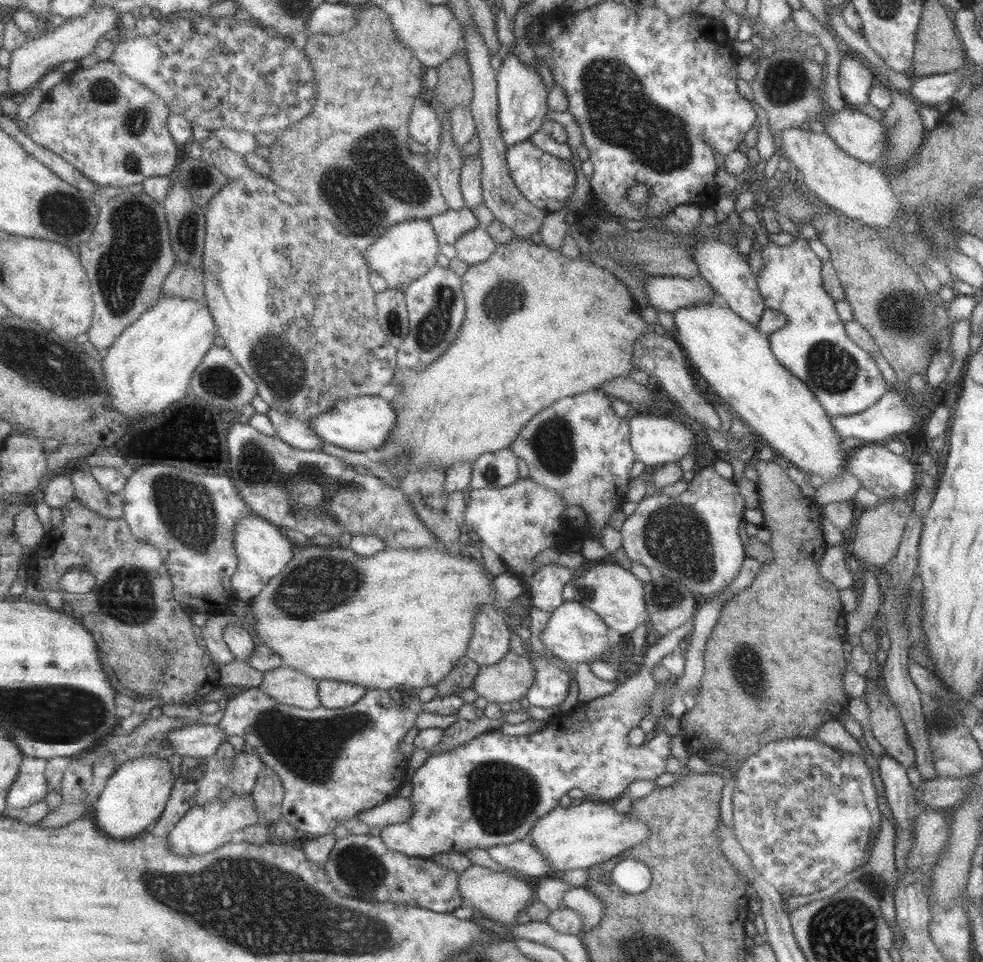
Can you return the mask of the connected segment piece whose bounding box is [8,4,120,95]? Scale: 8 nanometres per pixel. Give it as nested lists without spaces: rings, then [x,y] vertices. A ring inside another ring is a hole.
[[[96,6],[92,8],[85,16],[77,19],[65,20],[64,24],[51,30],[49,34],[43,34],[41,37],[32,37],[22,48],[17,48],[11,53],[10,78],[8,80],[12,93],[21,93],[26,95],[32,89],[37,88],[41,80],[58,68],[64,62],[79,61],[85,56],[93,55],[93,50],[97,48],[97,42],[105,32],[111,28],[120,28],[120,15],[116,10],[108,6]]]

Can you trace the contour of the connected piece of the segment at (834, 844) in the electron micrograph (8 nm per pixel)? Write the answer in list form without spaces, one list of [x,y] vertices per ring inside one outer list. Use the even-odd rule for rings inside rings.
[[[795,737],[768,742],[763,748],[759,748],[754,755],[743,759],[736,768],[737,772],[733,775],[732,794],[733,824],[731,826],[733,826],[733,834],[739,840],[745,854],[750,858],[753,868],[761,874],[768,884],[775,888],[783,900],[789,896],[810,895],[820,889],[825,889],[835,880],[839,880],[845,874],[855,870],[863,860],[863,853],[871,836],[872,822],[858,784],[853,778],[845,776],[839,770],[839,764],[843,761],[841,751],[830,748],[812,737]]]

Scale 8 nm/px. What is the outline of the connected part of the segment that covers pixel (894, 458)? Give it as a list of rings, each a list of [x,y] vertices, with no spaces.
[[[880,443],[861,444],[854,450],[847,452],[845,472],[853,475],[860,484],[861,488],[865,488],[875,494],[877,497],[885,498],[901,498],[907,495],[907,491],[913,488],[913,466],[911,464],[911,456],[908,454],[893,454],[885,445]]]

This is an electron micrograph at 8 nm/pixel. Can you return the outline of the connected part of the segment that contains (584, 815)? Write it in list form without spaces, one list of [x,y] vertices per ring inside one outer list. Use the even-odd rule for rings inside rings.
[[[582,801],[580,805],[565,808],[562,804],[553,810],[530,832],[533,844],[550,862],[552,871],[556,873],[573,870],[573,868],[588,869],[590,866],[609,860],[624,850],[643,844],[649,829],[647,823],[619,811],[606,802]]]

